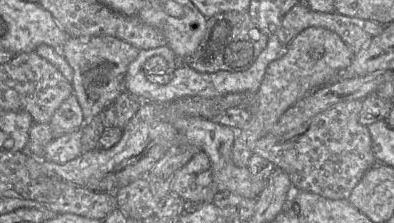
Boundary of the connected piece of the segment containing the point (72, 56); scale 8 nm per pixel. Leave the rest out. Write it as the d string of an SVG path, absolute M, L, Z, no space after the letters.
M112 36L69 37L60 51L73 69L73 93L81 106L84 124L90 122L125 90L128 66L140 52L138 48Z

